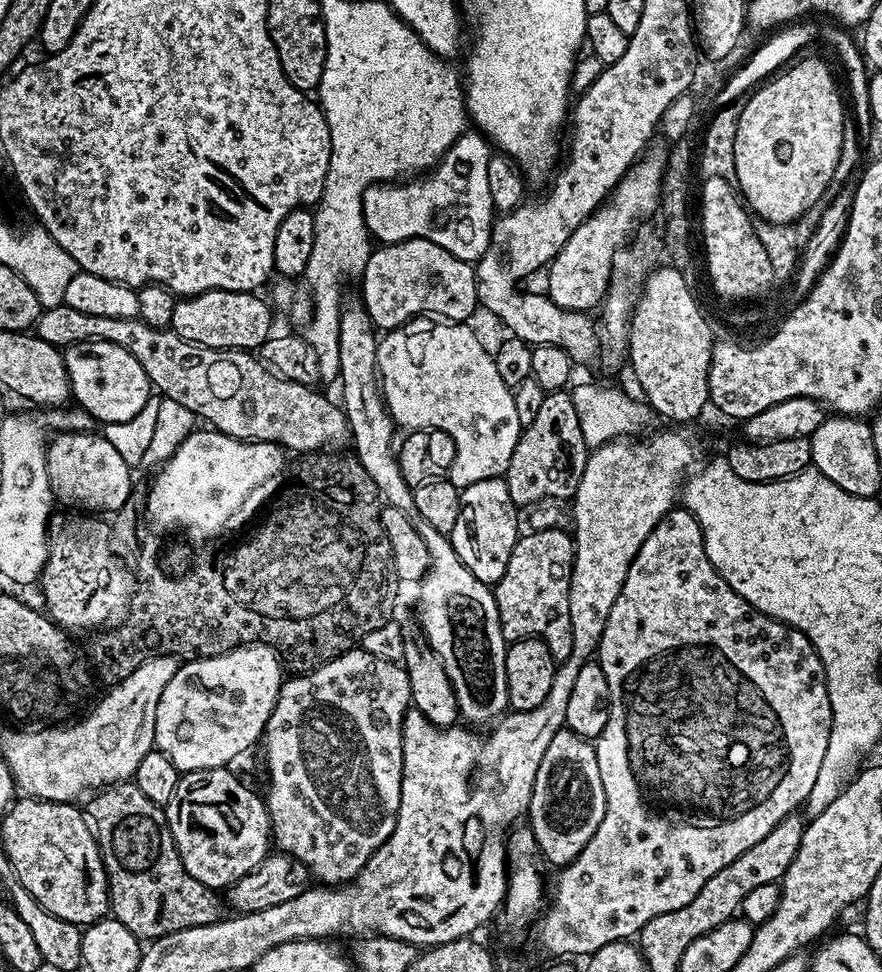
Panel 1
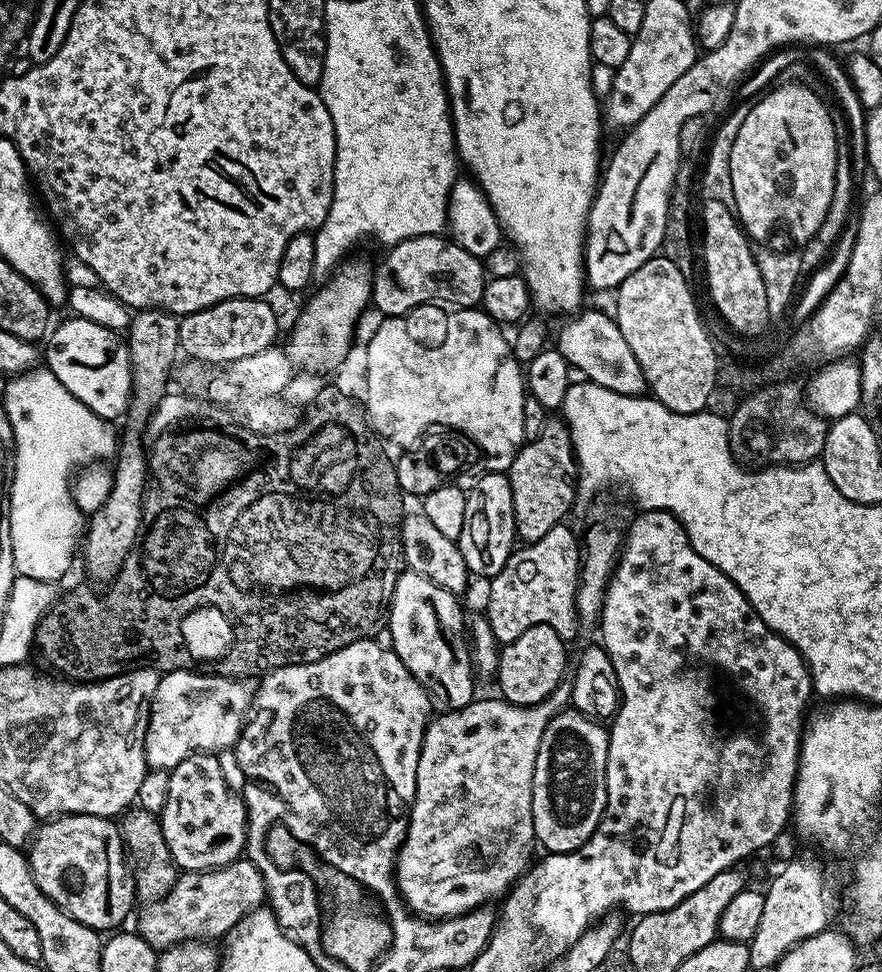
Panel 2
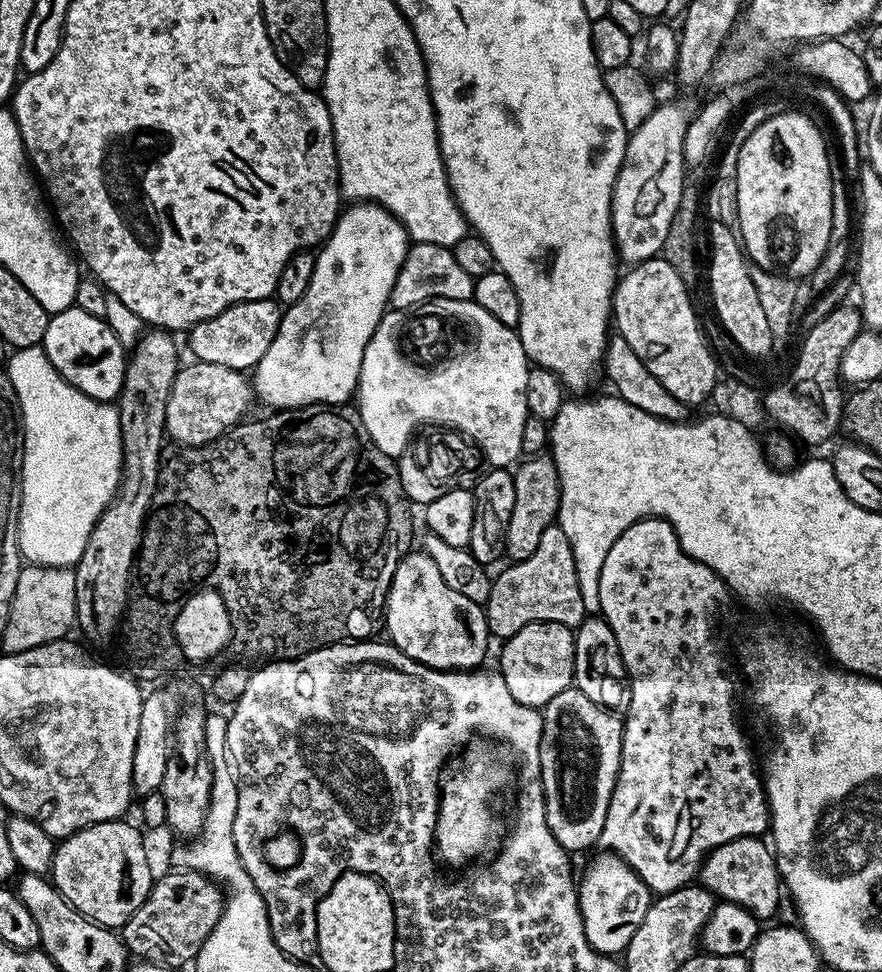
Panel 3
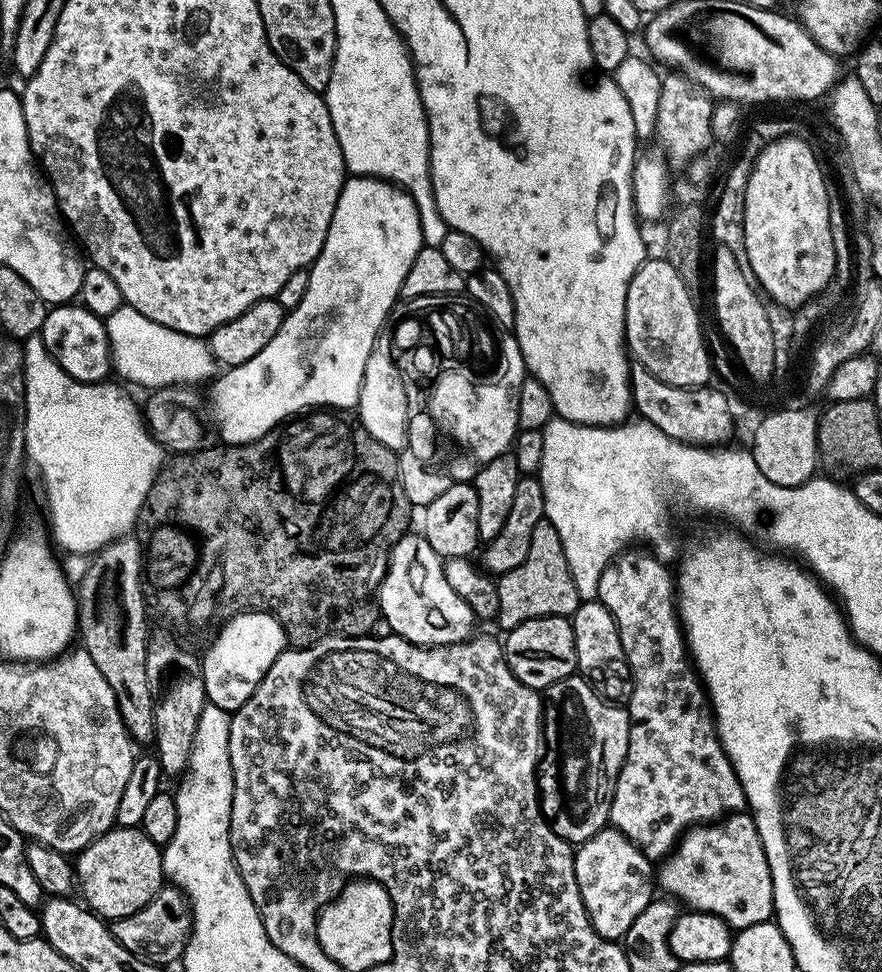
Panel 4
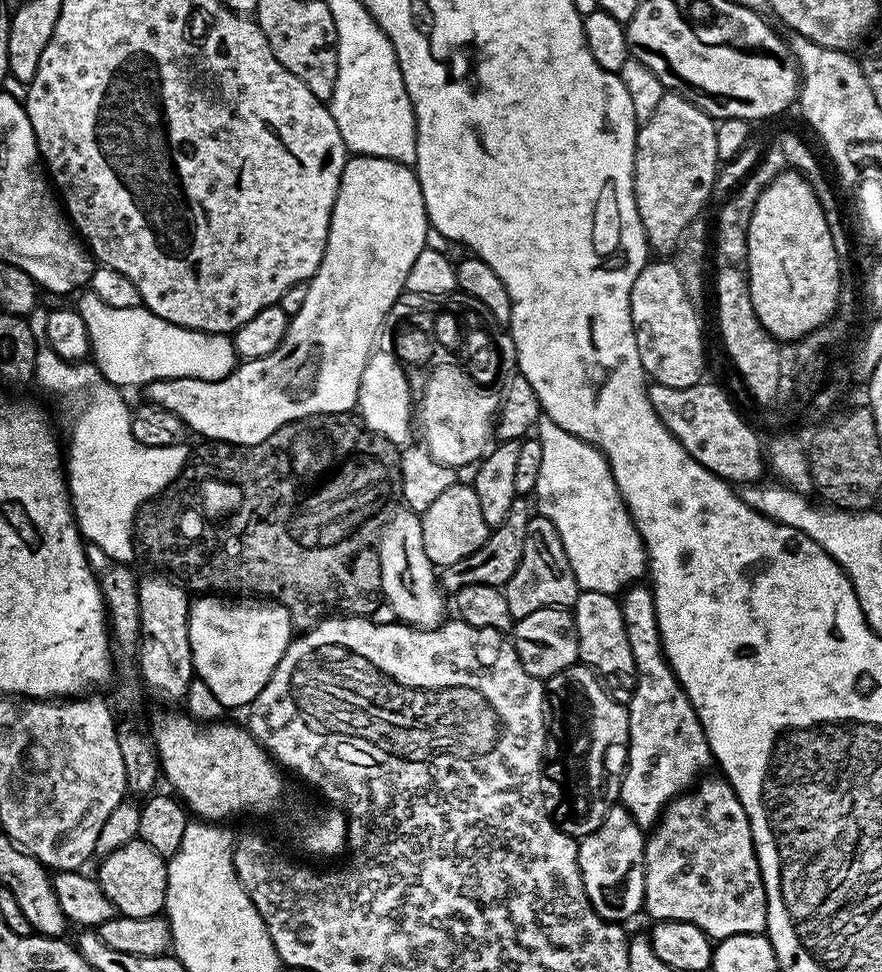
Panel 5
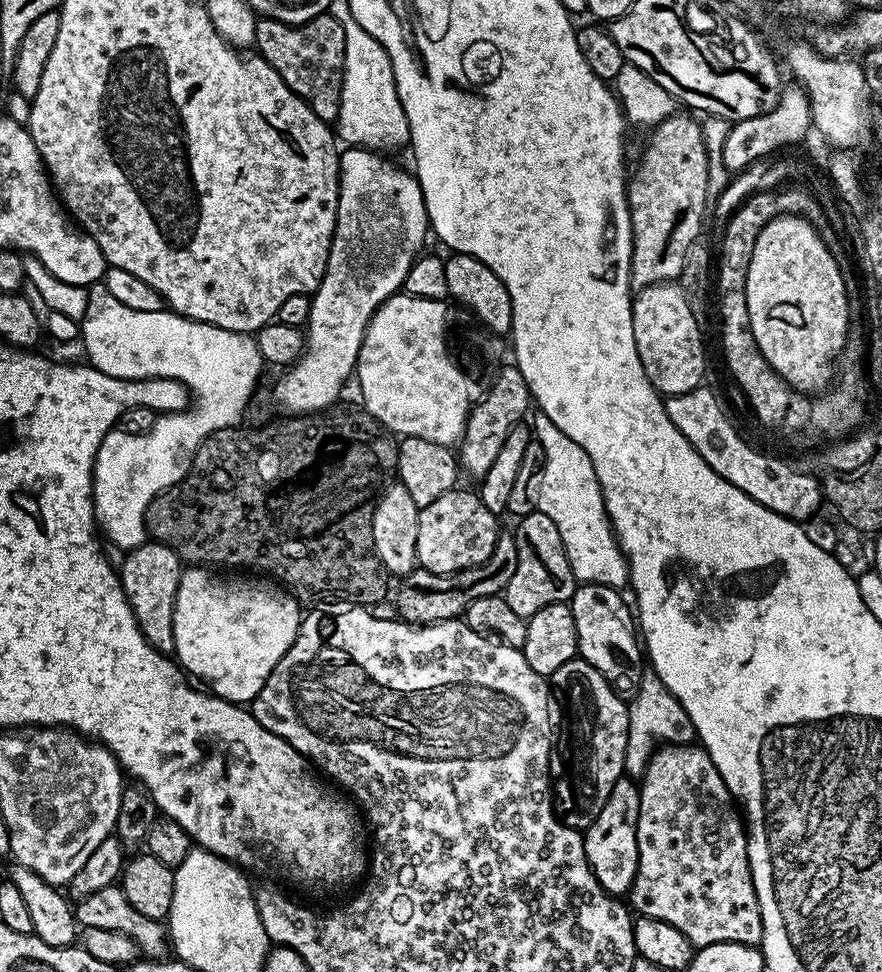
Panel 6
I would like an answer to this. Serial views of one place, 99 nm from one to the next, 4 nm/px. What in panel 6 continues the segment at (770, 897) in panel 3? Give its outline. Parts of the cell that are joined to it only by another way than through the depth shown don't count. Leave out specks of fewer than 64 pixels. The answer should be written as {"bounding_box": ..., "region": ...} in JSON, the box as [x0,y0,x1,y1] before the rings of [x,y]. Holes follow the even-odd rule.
{"bounding_box":[630,743,764,948],"region":[[[695,743],[666,744],[657,748],[644,768],[638,787],[638,870],[630,893],[631,907],[636,907],[639,915],[670,922],[670,926],[682,930],[696,948],[722,942],[759,945],[764,931],[758,894],[750,874],[746,824],[734,803],[732,791],[722,782],[722,774],[718,774],[718,766],[714,766],[708,751]]]}

